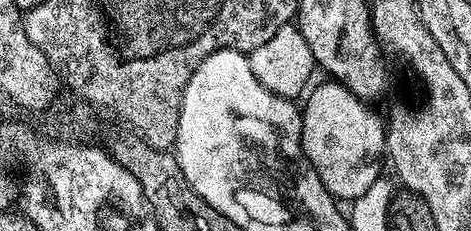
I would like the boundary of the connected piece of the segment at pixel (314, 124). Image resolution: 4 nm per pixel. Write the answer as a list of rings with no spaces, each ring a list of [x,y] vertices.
[[[329,81],[326,87],[310,88],[306,96],[307,104],[302,104],[301,114],[303,116],[303,128],[301,129],[301,141],[303,142],[303,152],[307,160],[313,165],[317,177],[325,185],[325,189],[336,200],[354,201],[373,185],[381,177],[379,162],[385,159],[385,123],[379,120],[379,115],[375,111],[370,111],[368,105],[362,98],[354,96],[353,93],[338,81]]]

